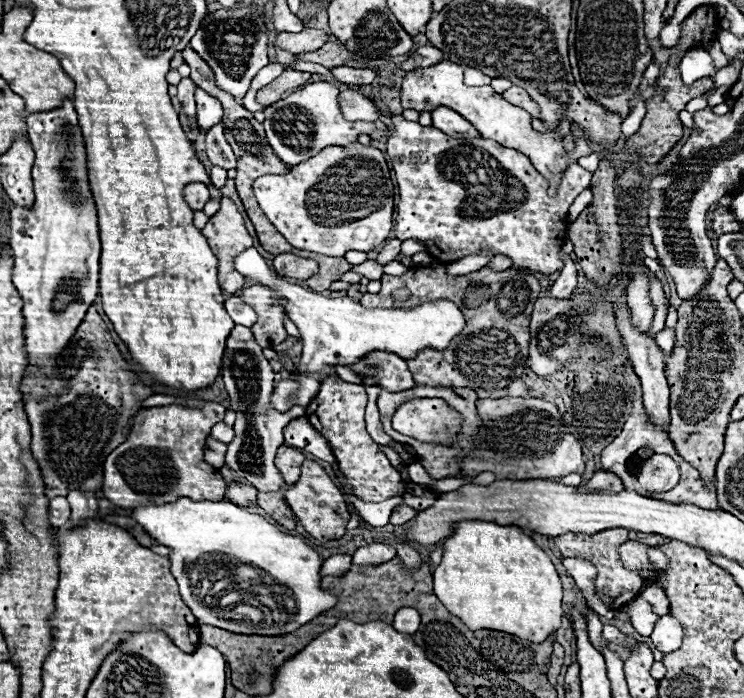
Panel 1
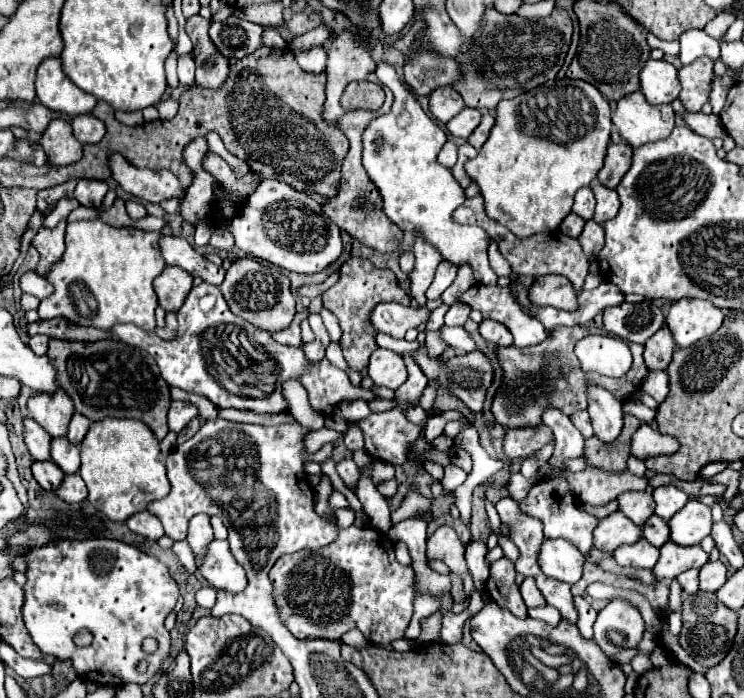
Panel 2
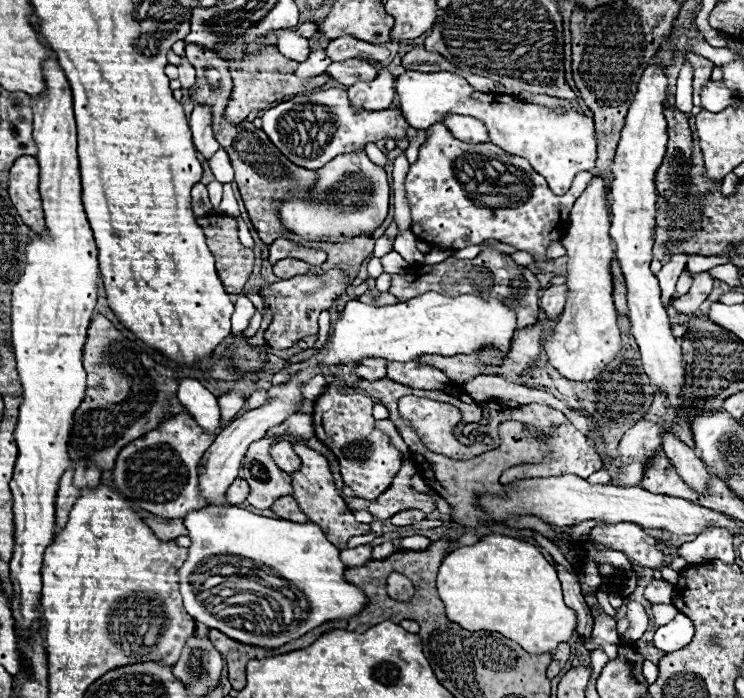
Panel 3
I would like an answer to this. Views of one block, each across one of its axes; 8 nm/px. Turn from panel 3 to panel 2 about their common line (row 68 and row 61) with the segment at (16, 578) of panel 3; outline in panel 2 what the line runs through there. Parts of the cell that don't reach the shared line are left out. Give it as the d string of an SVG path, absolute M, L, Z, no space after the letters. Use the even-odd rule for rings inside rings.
M48 58L40 64L36 76L36 98L50 110L70 116L90 114L96 98L80 90L62 70L60 58Z

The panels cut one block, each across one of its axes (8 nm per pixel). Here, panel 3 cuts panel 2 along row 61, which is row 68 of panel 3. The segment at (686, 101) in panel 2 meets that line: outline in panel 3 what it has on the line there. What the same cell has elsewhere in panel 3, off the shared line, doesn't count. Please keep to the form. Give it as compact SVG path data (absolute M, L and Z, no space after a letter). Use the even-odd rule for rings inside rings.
M686 54L684 56L686 62L690 62L694 66L694 106L702 106L700 102L700 94L702 94L702 88L710 82L710 74L712 74L712 68L714 64L702 56L696 56L696 54Z

